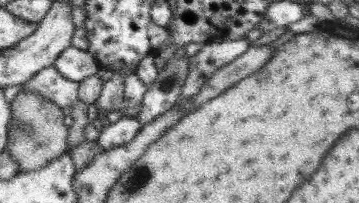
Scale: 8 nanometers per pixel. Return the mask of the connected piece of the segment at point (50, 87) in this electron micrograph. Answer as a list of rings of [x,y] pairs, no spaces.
[[[54,66],[39,70],[21,89],[35,89],[41,97],[51,99],[61,108],[73,104],[79,96],[79,84],[67,80]]]

